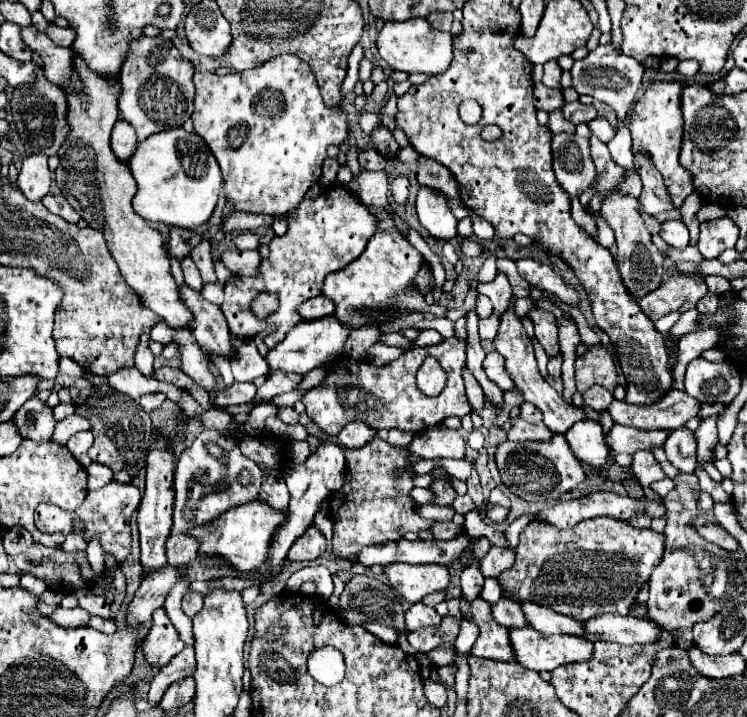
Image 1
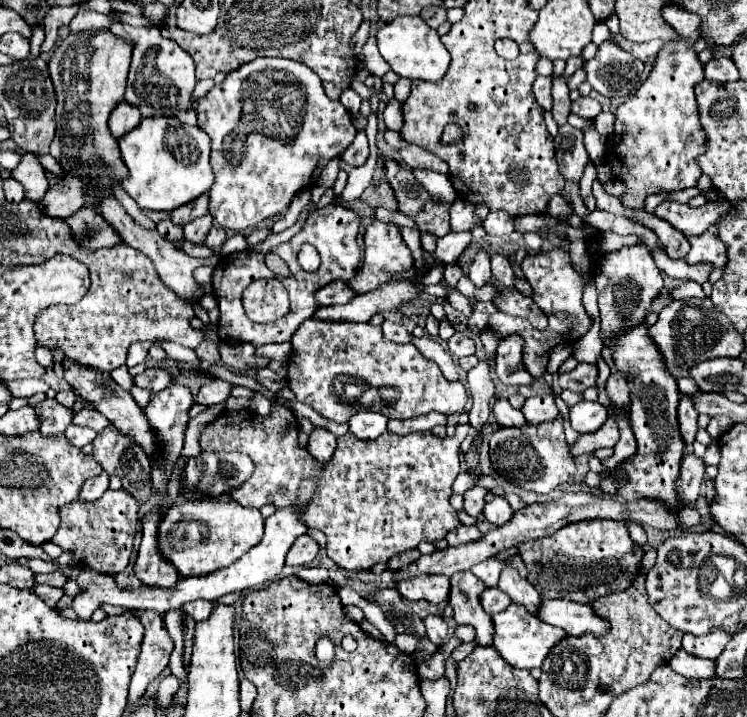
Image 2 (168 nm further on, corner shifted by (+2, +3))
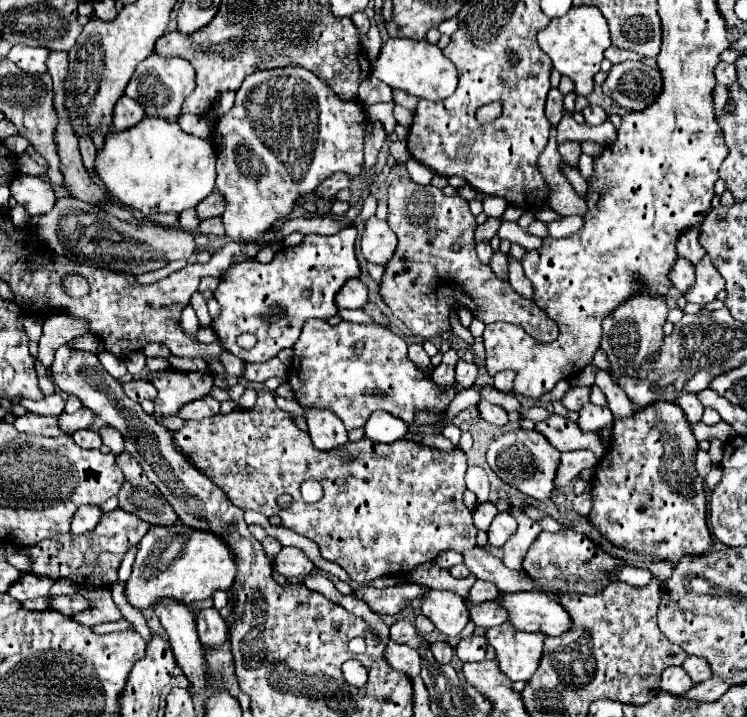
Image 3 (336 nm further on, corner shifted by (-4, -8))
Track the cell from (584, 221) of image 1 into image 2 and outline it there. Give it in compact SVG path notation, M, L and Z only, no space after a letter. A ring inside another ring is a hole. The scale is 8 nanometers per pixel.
M554 194L552 200L548 202L546 216L558 216L558 214L572 214L572 210L570 210L570 204L560 194Z

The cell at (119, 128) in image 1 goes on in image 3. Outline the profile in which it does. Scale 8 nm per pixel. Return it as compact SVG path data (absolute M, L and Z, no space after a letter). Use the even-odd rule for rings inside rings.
M122 95L114 107L114 131L132 129L136 123L142 121L142 117L144 117L144 109L140 107L140 103Z

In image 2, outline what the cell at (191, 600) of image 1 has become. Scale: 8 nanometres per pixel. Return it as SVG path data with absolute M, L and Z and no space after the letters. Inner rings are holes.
M194 600L190 604L184 604L184 610L194 616L196 622L202 622L202 620L208 620L210 614L212 614L212 608L214 608L214 602L208 602L208 600Z

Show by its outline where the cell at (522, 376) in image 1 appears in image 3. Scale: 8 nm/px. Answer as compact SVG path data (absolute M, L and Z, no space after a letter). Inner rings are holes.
M500 371L500 373L494 375L494 387L496 387L498 391L510 393L514 379L516 379L516 373L514 373L514 371Z

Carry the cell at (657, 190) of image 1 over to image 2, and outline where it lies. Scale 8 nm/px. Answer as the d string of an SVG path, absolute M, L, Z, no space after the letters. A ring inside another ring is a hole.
M718 200L718 202L706 202L700 208L692 208L688 204L680 202L662 202L656 208L656 216L672 224L676 230L680 230L686 238L698 236L704 230L708 230L712 224L716 224L722 214L730 208L728 200Z

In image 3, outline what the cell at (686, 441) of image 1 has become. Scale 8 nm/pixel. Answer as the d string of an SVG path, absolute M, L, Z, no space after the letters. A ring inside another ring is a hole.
M682 395L676 403L682 407L682 411L686 413L688 423L690 423L692 427L694 427L696 423L700 423L700 421L702 421L704 407L702 407L702 403L698 401L698 397L696 397L696 395Z

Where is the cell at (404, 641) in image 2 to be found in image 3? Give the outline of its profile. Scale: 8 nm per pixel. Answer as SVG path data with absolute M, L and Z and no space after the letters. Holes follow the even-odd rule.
M390 641L386 645L386 661L394 669L406 673L412 679L420 675L420 655L416 649L412 649L408 645L398 645L398 643Z

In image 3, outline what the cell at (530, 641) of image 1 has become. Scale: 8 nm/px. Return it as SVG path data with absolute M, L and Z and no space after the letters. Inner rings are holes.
M504 623L486 629L486 639L496 649L500 669L512 681L528 681L536 673L546 635L516 631L516 627Z

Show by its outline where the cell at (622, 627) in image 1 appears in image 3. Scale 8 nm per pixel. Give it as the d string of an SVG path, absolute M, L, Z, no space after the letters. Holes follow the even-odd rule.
M542 591L500 593L496 601L508 609L508 623L518 629L542 631L546 635L564 635L572 629L572 617L568 611Z

